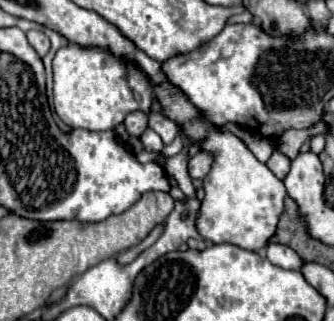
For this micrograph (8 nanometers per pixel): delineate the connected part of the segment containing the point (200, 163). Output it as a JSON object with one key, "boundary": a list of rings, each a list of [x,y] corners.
{"boundary":[[[199,151],[199,153],[193,155],[191,161],[189,161],[189,175],[191,175],[193,179],[203,179],[203,177],[209,173],[211,165],[213,165],[213,153],[209,153],[209,151]]]}

